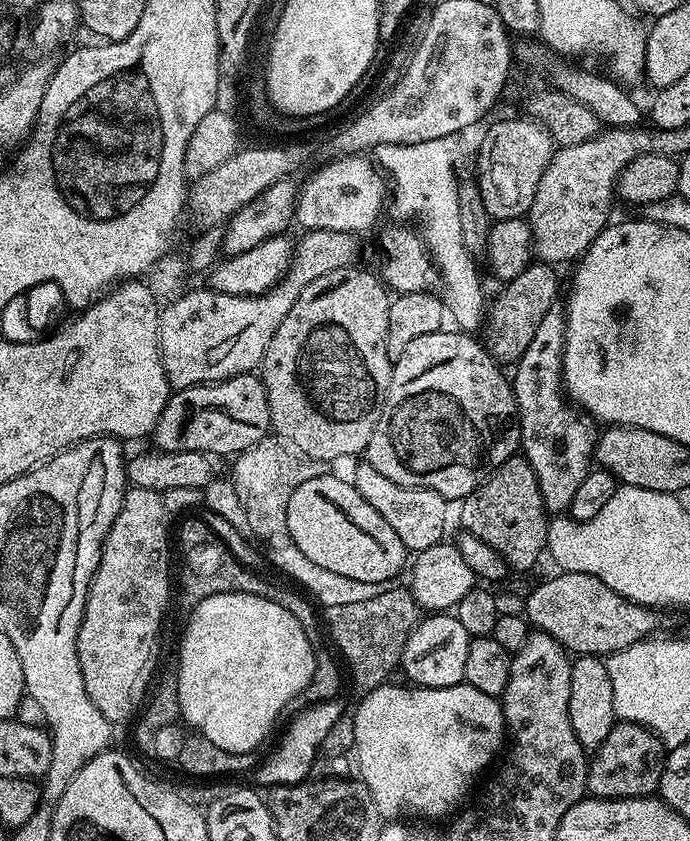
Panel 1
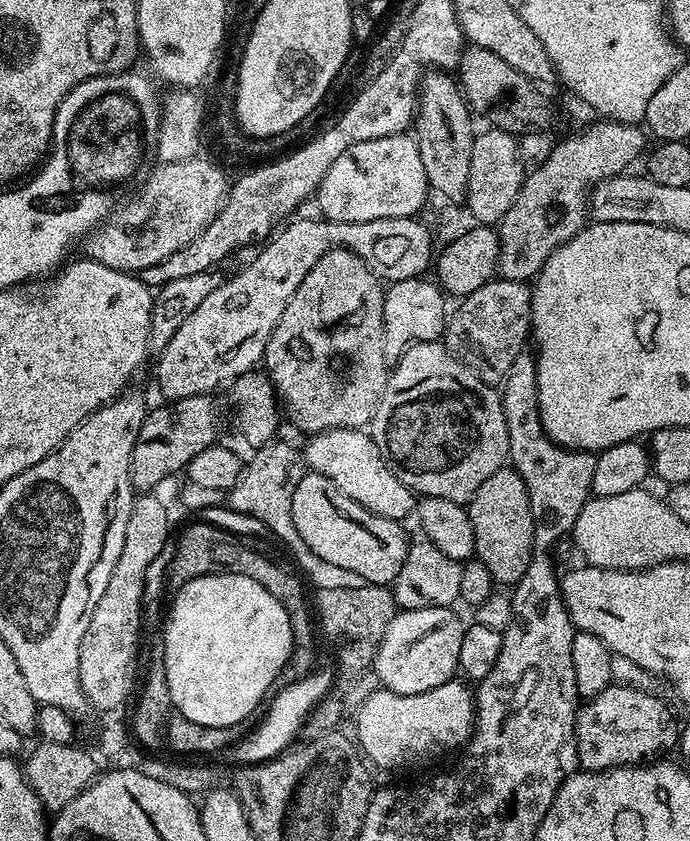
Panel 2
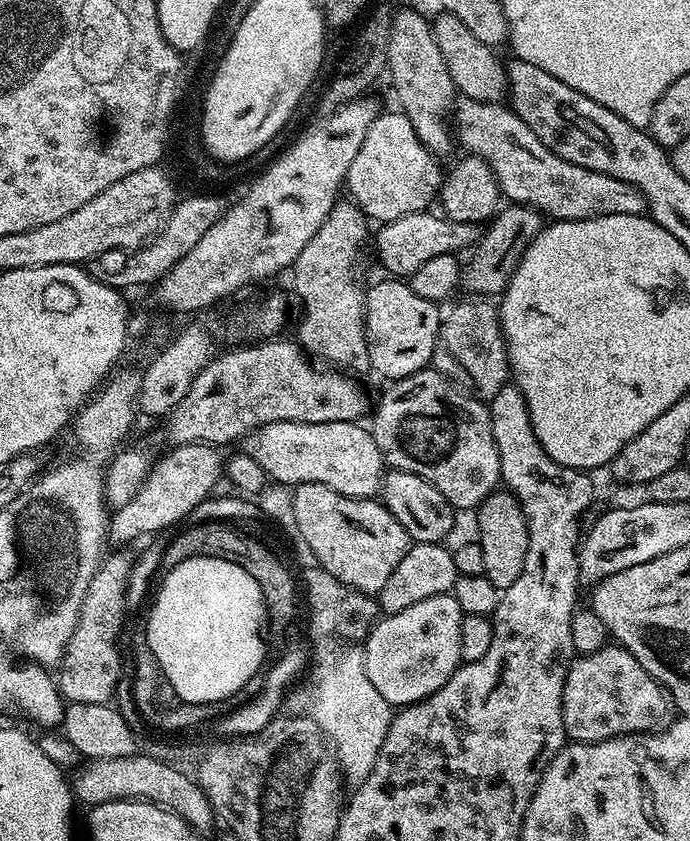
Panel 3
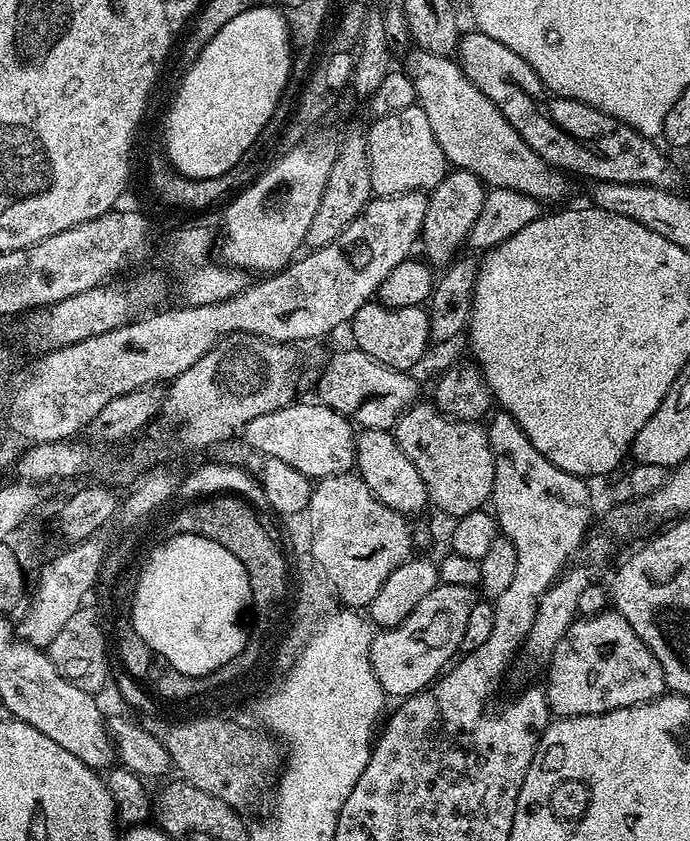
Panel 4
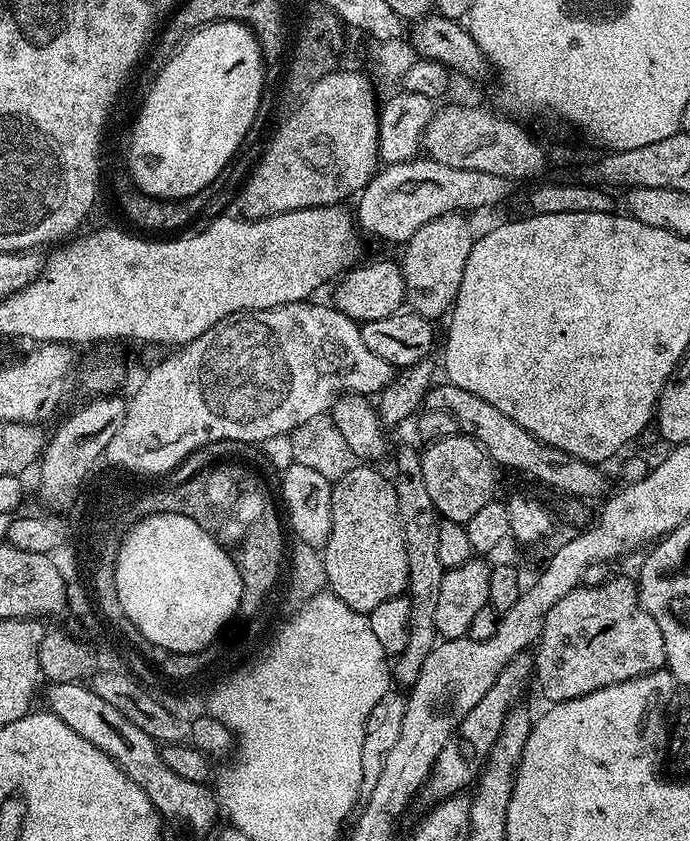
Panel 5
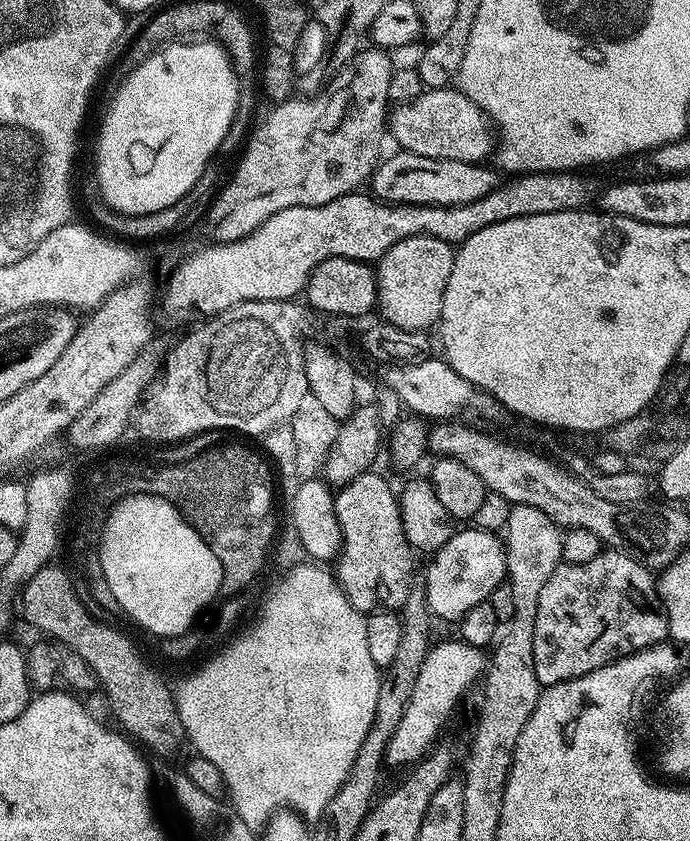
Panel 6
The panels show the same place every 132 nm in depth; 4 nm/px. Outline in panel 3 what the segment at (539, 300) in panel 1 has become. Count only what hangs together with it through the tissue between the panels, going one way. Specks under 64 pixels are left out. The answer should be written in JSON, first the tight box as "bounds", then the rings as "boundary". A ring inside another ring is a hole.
{"bounds":[431,298,510,402],"boundary":[[[464,298],[461,304],[453,306],[449,312],[443,313],[438,330],[438,338],[434,346],[431,367],[442,375],[447,376],[449,380],[460,385],[471,395],[487,402],[502,390],[502,386],[509,383],[510,369],[508,366],[508,347],[504,341],[504,332],[500,328],[500,313],[497,305],[488,298]]]}

